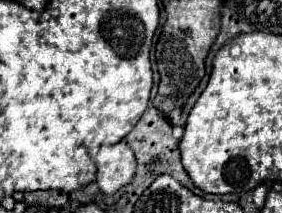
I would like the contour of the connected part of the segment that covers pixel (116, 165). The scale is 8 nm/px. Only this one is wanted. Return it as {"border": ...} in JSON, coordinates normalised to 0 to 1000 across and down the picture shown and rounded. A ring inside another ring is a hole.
{"border":[[[440,657],[355,685],[333,761],[348,779],[340,864],[369,911],[404,911],[426,873],[454,864],[482,808],[475,714]]]}

